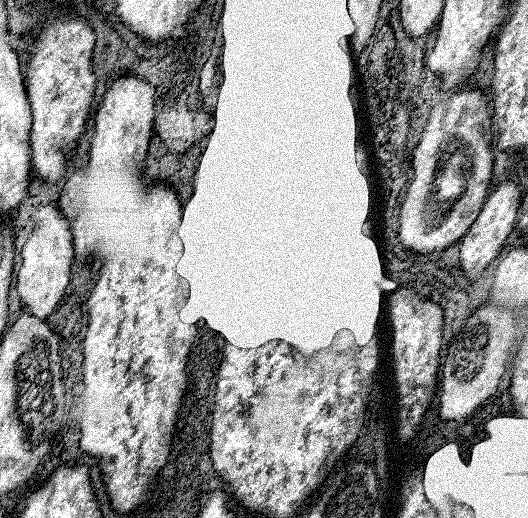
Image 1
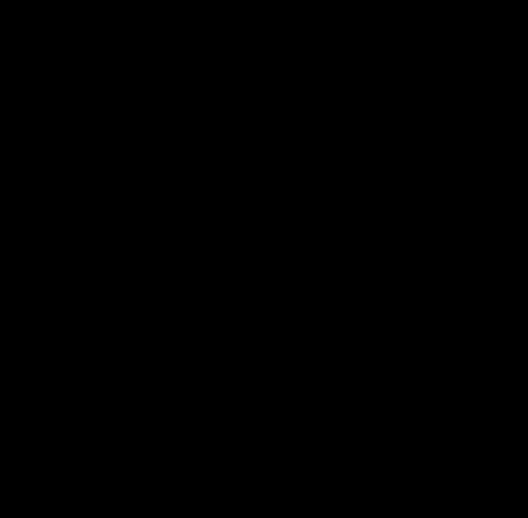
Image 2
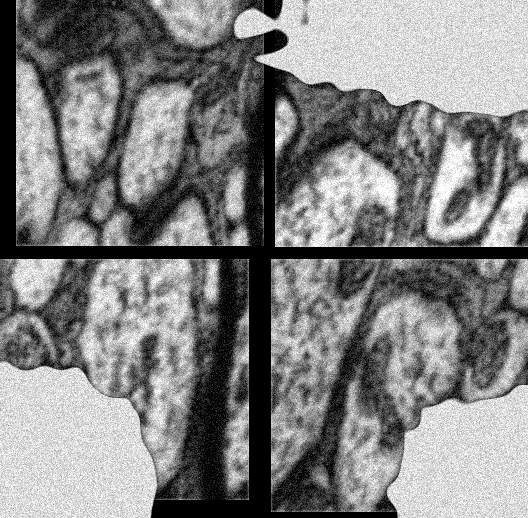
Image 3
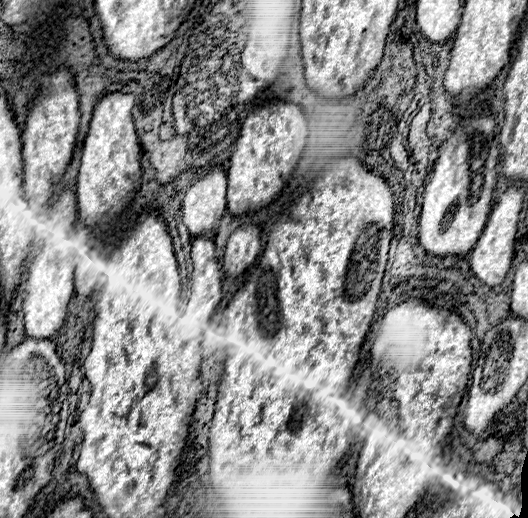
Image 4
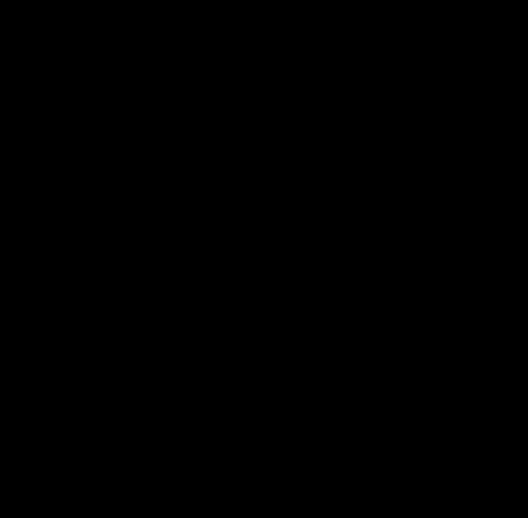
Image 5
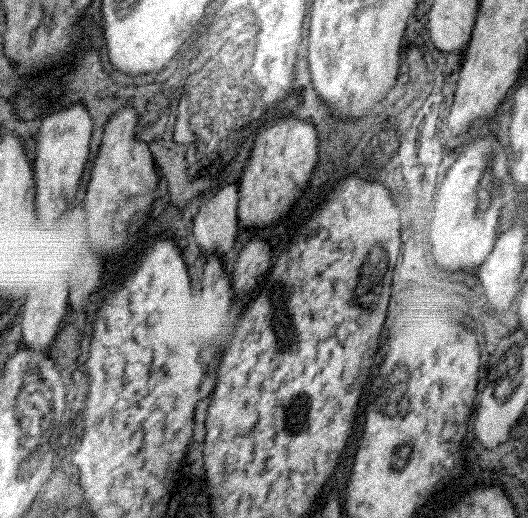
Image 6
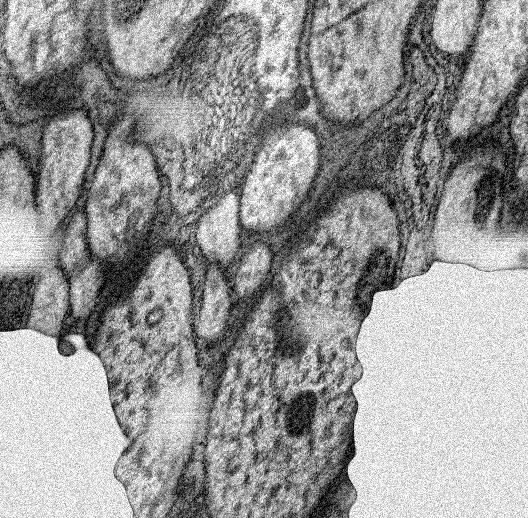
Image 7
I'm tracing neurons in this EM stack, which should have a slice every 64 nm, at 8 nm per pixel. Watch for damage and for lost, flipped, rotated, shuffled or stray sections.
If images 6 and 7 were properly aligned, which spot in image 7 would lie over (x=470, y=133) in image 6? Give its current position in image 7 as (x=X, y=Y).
(x=470, y=133)

